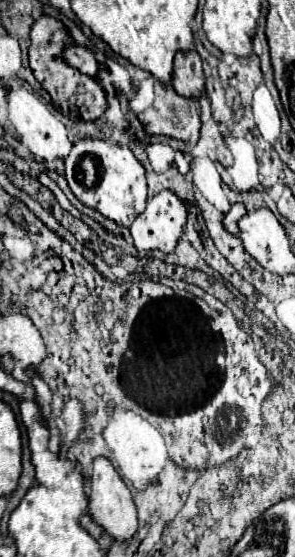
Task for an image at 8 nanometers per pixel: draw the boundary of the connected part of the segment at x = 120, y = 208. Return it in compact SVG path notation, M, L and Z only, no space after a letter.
M78 140L72 146L68 158L64 158L66 180L72 192L90 208L96 208L106 218L120 226L130 226L138 214L146 208L146 172L128 146L120 146L106 140Z

